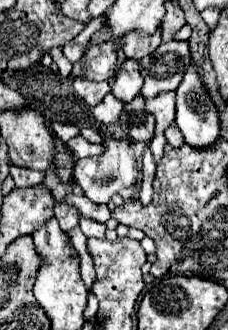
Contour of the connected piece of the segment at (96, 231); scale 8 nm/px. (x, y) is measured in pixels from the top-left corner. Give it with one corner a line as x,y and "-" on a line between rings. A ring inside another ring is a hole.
79,220
79,228
87,238
105,238
105,224
93,222
93,220

